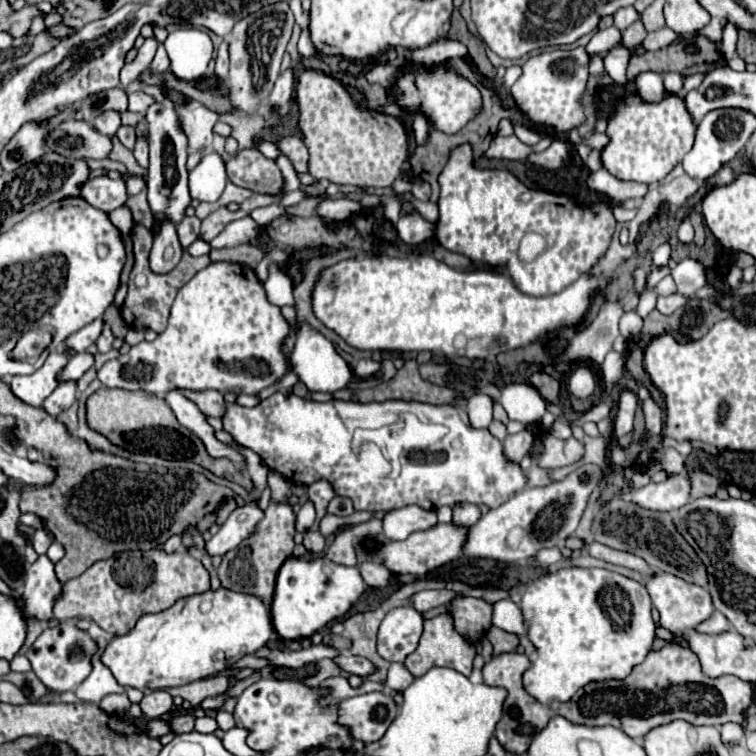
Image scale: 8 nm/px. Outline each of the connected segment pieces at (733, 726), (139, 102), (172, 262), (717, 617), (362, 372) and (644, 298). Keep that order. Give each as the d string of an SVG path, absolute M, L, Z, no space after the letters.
M728 723L728 725L722 725L720 727L720 733L722 733L722 741L726 745L730 743L740 743L742 737L744 737L744 727L738 725L738 723Z
M134 91L134 93L130 93L130 97L128 97L128 101L130 101L130 105L128 105L128 109L130 111L136 111L136 113L144 113L156 99L152 97L152 95L146 95L144 91Z
M164 221L164 225L160 225L158 229L158 235L154 235L154 245L150 251L150 269L154 273L170 273L178 265L182 253L184 249L178 241L176 225Z
M714 611L710 619L706 619L706 621L702 621L702 623L698 625L698 629L700 629L700 633L720 635L720 633L730 631L730 629L732 629L732 625L730 625L730 621L728 621L720 611Z
M360 359L358 365L354 367L354 373L356 373L358 377L370 377L370 375L374 375L378 369L380 369L380 363L378 363L378 361L374 361L374 359Z
M644 289L638 297L638 307L636 307L636 313L640 317L646 317L652 309L656 307L656 291L654 289Z

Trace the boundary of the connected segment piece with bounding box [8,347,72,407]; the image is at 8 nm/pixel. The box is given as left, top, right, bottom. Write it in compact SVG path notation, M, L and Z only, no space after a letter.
M66 347L58 349L58 351L50 353L46 363L38 371L34 371L32 375L14 375L14 377L10 377L8 383L10 383L12 393L28 405L42 407L44 399L56 389L58 373L64 369L70 355L72 355L72 351L68 351Z

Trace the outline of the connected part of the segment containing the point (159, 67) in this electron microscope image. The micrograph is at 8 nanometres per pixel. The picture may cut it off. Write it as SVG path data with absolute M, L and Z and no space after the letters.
M160 45L158 51L156 51L156 57L154 57L152 65L150 65L150 69L152 69L154 73L162 73L162 71L166 71L168 67L170 67L170 59L168 59L168 55L166 55L164 45Z

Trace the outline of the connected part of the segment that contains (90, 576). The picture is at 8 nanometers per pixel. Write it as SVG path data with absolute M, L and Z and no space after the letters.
M162 549L118 553L112 559L98 561L86 569L80 577L64 583L64 593L54 605L54 617L58 621L86 617L96 621L104 631L112 635L128 633L136 621L146 613L160 613L172 607L178 599L204 593L210 589L210 573L200 559L188 551L166 553Z

